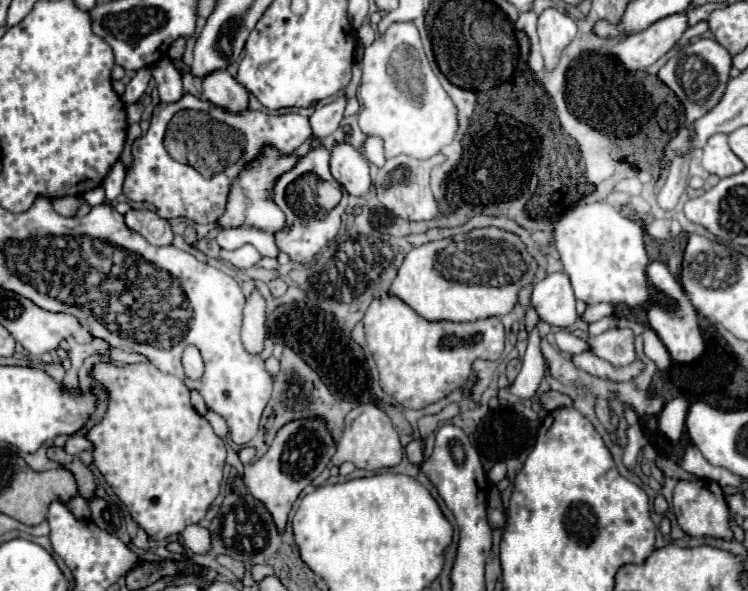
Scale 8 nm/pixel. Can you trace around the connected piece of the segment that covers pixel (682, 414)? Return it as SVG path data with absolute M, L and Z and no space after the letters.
M676 396L670 402L666 402L662 412L658 414L658 428L674 442L680 440L680 436L684 432L688 406L690 406L688 396Z

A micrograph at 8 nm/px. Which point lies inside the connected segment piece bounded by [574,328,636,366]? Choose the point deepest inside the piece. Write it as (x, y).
(617, 346)

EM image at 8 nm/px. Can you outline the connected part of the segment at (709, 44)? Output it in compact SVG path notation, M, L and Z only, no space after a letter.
M700 38L696 42L682 46L678 50L678 54L672 56L658 70L658 78L684 104L686 122L694 124L700 116L704 116L704 112L710 112L720 102L720 96L724 96L724 84L728 84L728 80L730 80L730 68L732 68L732 54L716 40Z

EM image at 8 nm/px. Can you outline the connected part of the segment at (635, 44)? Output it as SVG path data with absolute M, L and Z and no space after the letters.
M686 12L666 16L652 24L650 28L616 42L612 54L616 54L630 72L644 70L658 58L662 58L680 40L686 28L688 28Z

